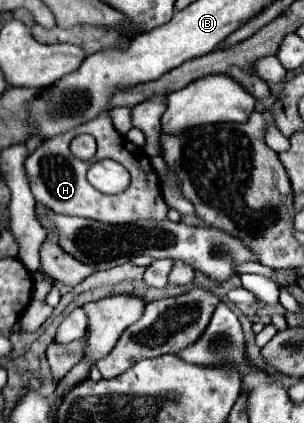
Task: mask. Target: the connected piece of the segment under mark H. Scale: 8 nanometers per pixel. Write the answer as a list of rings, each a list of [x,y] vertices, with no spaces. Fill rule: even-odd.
[[[101,112],[95,120],[89,120],[69,132],[63,132],[59,136],[53,136],[41,142],[35,148],[35,152],[27,158],[25,168],[27,168],[27,178],[29,178],[29,186],[31,186],[35,200],[49,206],[57,214],[83,216],[83,218],[91,218],[103,224],[131,224],[135,220],[165,220],[169,212],[169,206],[159,188],[159,176],[155,174],[151,166],[151,158],[143,152],[143,148],[137,148],[127,138],[115,132],[107,112]],[[83,132],[95,136],[97,140],[97,154],[91,160],[79,160],[71,156],[71,150],[69,150],[69,142]],[[103,158],[111,158],[129,170],[131,186],[129,190],[125,190],[125,194],[105,196],[87,182],[85,174],[89,166]]]

